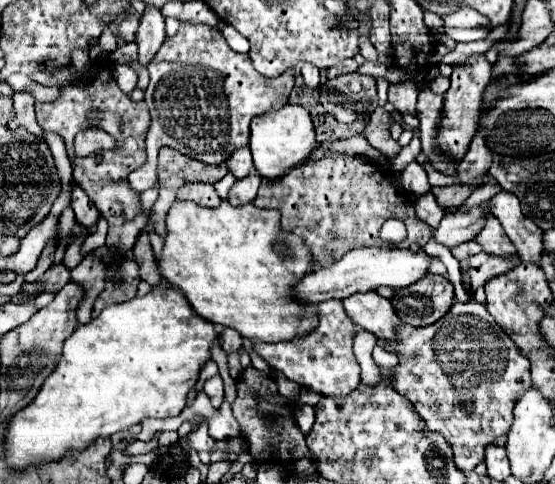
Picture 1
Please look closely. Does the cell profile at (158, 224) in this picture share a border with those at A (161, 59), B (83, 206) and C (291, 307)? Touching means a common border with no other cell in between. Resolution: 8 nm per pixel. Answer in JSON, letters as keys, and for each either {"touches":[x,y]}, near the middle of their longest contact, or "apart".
{"A":{"touches":[190,156]},"B":"apart","C":{"touches":[165,219]}}

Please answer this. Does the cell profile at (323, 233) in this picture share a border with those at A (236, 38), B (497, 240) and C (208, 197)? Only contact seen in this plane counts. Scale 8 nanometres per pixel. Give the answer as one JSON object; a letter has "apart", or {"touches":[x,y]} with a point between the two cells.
{"A":"apart","B":"apart","C":"apart"}

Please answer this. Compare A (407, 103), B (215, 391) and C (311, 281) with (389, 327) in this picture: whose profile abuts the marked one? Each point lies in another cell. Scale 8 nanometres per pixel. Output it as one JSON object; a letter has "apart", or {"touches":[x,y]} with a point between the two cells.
{"A":"apart","B":"apart","C":{"touches":[358,292]}}

